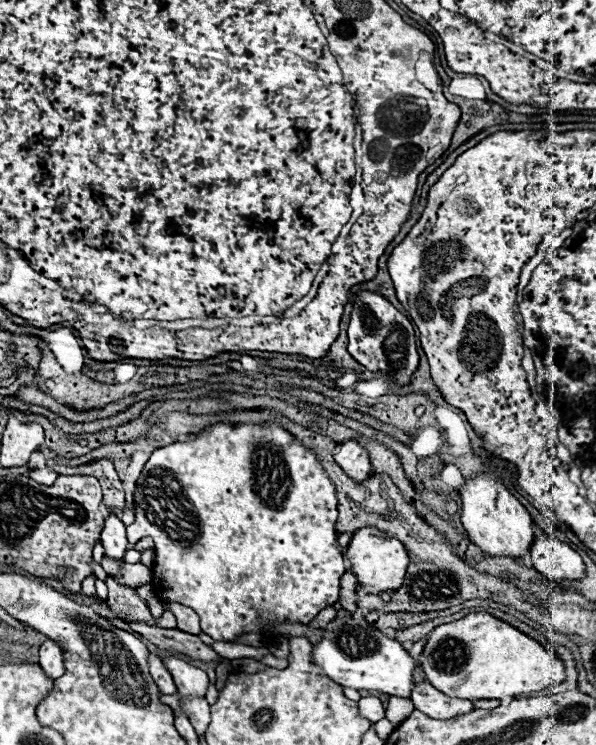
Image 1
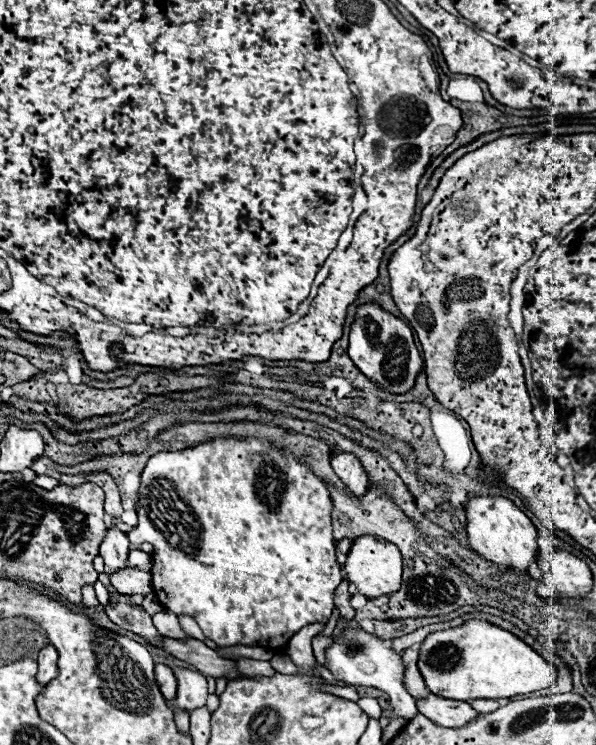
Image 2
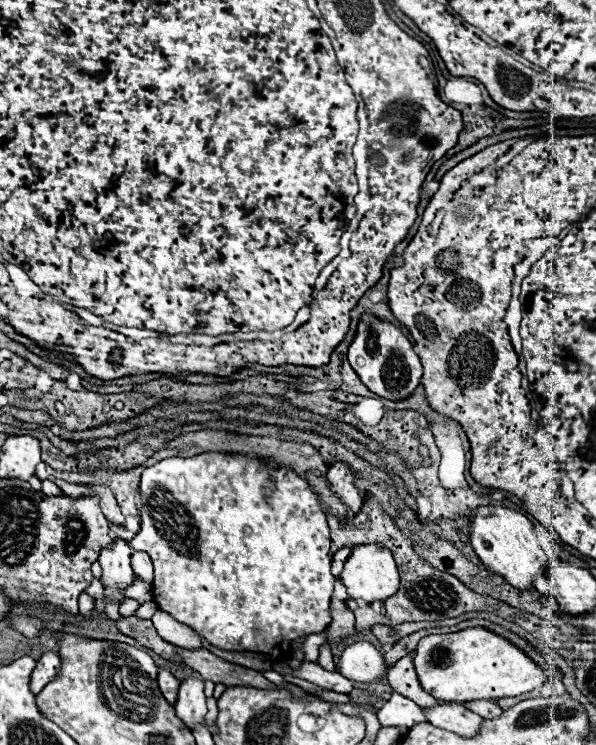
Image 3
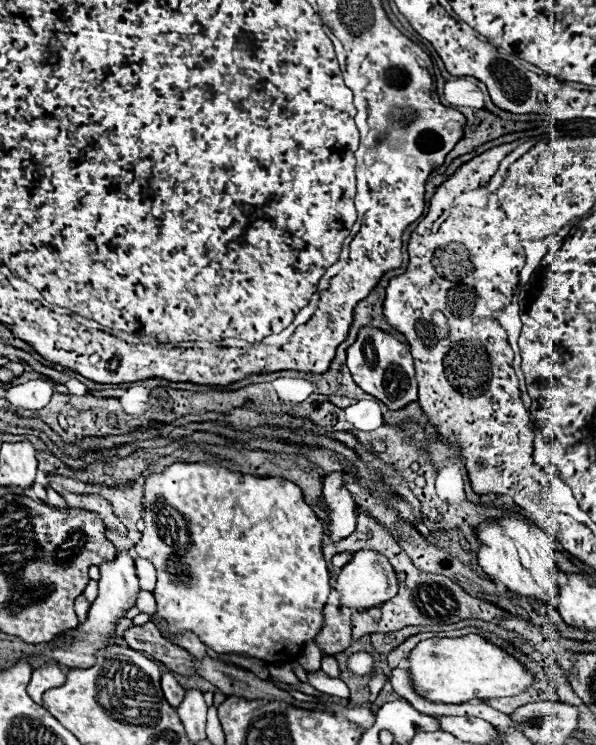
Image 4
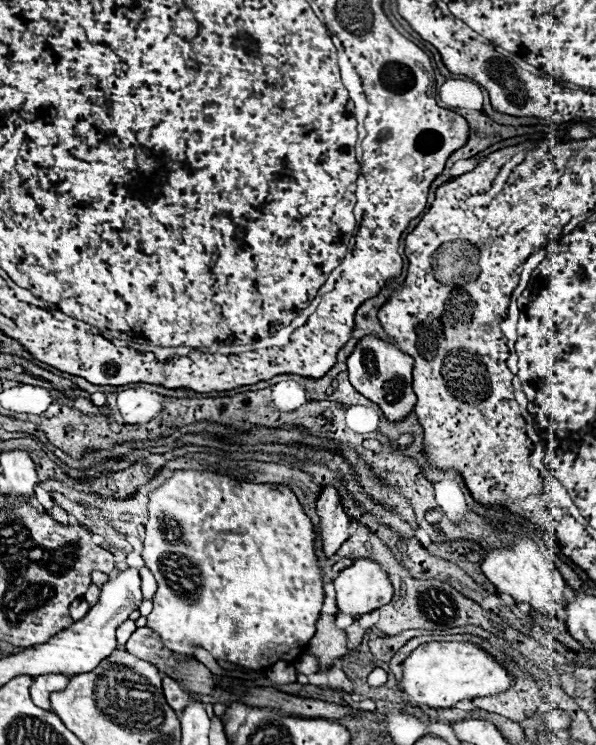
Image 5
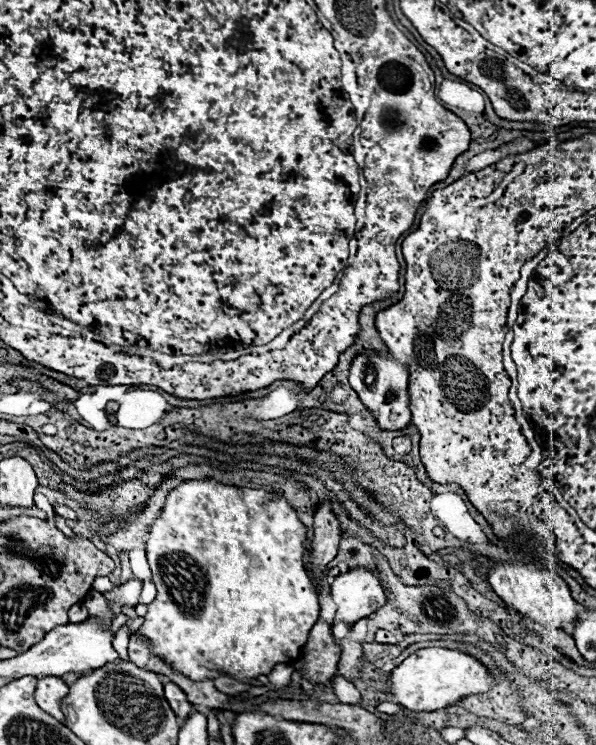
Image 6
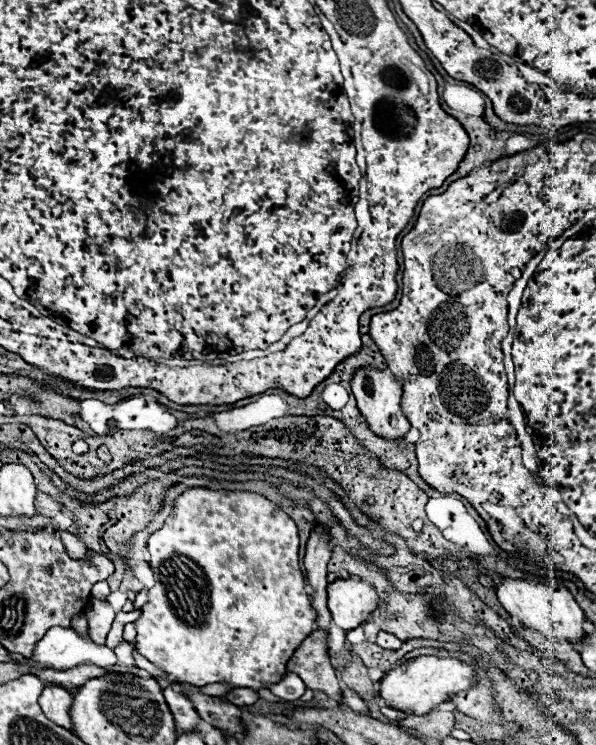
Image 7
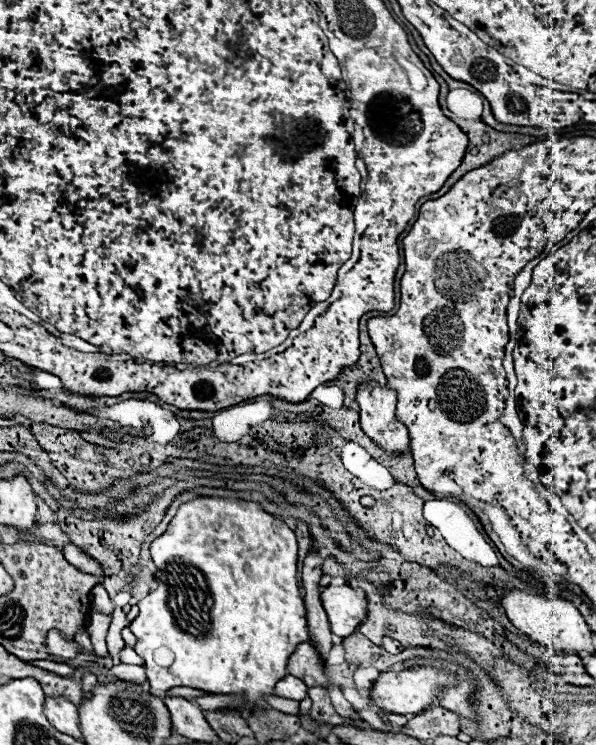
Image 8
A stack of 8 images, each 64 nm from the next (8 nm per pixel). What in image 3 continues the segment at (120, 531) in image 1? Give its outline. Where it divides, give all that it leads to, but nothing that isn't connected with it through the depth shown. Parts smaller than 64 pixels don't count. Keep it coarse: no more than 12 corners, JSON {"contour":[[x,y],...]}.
{"contour":[[114,540],[102,548],[104,602],[124,600],[120,592],[134,580],[130,568],[132,546],[126,540]]}

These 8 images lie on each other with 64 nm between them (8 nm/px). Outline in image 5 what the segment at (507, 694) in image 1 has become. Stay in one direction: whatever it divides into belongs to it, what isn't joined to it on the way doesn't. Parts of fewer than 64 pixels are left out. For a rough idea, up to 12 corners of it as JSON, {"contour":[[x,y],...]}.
{"contour":[[474,642],[420,644],[402,664],[412,706],[452,708],[516,678]]}

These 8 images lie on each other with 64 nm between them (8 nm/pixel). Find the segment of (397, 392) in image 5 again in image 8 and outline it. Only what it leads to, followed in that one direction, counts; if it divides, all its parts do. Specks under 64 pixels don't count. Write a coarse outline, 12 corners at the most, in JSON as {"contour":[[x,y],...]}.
{"contour":[[358,384],[362,430],[388,452],[406,452],[408,428],[396,418],[398,394]]}

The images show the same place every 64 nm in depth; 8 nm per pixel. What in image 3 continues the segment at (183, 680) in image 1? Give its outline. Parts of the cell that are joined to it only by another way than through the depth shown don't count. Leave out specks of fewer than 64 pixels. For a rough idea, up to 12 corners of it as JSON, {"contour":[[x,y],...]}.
{"contour":[[204,680],[180,682],[176,716],[192,728],[204,720]]}

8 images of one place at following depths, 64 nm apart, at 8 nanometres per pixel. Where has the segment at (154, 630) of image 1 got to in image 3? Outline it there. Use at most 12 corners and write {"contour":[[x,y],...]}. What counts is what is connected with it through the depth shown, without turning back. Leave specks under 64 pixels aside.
{"contour":[[174,648],[204,680],[266,688],[260,672],[226,662],[206,648]]}

